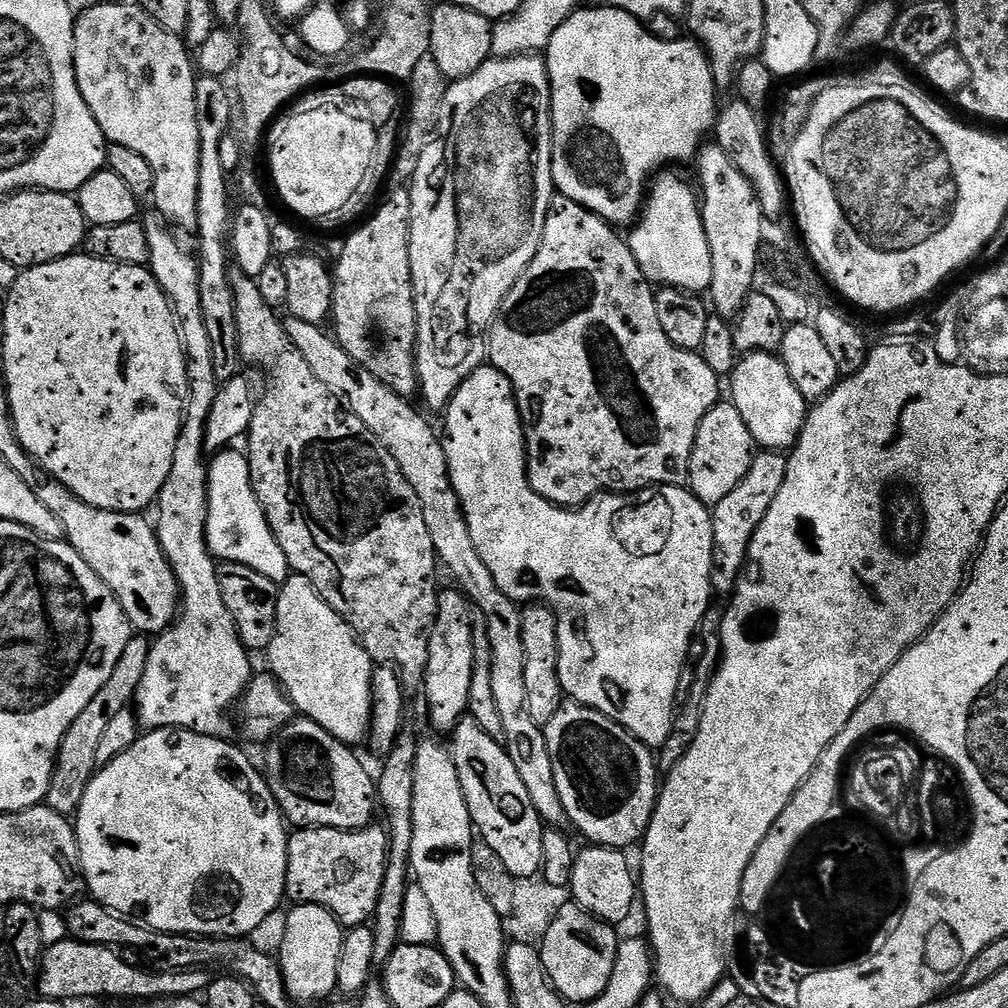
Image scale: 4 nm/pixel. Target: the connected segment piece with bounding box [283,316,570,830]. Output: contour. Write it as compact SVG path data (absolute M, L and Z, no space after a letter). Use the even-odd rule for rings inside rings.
M288 316L283 321L283 325L290 342L296 347L298 354L306 358L306 363L309 364L311 372L317 376L318 382L322 382L322 386L326 386L326 390L330 390L330 394L338 398L342 407L350 414L354 414L354 418L358 418L358 422L362 422L362 426L366 426L366 430L370 430L370 434L374 434L374 438L382 442L390 458L398 462L398 470L402 470L406 482L410 482L410 490L418 494L418 502L422 505L422 518L426 518L426 530L430 530L430 542L434 542L437 561L442 565L443 571L445 568L456 579L455 587L468 597L479 619L480 616L484 619L481 620L482 627L490 638L492 655L490 679L494 689L494 702L498 706L498 715L502 717L504 731L502 743L508 749L510 762L514 762L514 770L518 770L518 778L522 778L523 784L526 785L526 794L530 794L530 802L534 802L534 810L538 810L540 819L545 825L561 830L567 829L570 821L566 814L566 806L562 806L562 798L558 798L558 786L554 786L554 766L550 762L550 750L544 737L544 728L538 722L534 722L534 718L530 718L530 706L526 702L526 650L522 650L522 618L520 617L522 608L517 601L511 600L506 594L502 594L502 590L498 590L498 582L494 582L494 574L486 570L486 562L482 562L478 549L474 547L474 538L470 538L470 530L466 526L460 499L452 488L441 433L437 429L436 432L432 429L431 422L427 420L429 417L419 407L416 409L411 399L400 396L394 390L390 390L390 386L374 378L370 370L366 370L357 360L350 358L346 350L342 350L335 335L328 333L327 336L321 325L302 322L293 316Z

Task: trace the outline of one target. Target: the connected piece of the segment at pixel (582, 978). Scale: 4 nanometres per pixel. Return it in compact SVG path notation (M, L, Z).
M571 902L557 911L538 947L542 966L554 991L569 1005L585 1006L598 999L606 990L614 971L615 956L620 943L613 925L590 915L585 908Z

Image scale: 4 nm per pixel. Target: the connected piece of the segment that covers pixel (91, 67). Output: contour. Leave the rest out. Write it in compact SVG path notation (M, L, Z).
M132 2L132 4L96 4L93 8L86 9L81 16L79 13L75 17L75 21L72 53L74 54L78 90L82 90L82 98L86 98L86 106L90 106L90 114L94 114L98 126L103 130L105 141L118 146L130 146L130 150L134 150L134 154L142 154L142 158L146 158L146 162L150 162L150 170L154 170L154 190L151 199L156 200L157 209L155 208L155 211L169 225L175 226L177 229L195 229L198 214L198 166L200 165L200 139L198 138L198 118L196 117L198 72L194 67L194 60L189 49L177 33L168 32L158 22L154 22L154 18L150 18L136 2Z

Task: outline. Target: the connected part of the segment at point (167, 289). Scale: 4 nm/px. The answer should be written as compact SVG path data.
M151 215L142 220L146 242L150 244L147 267L172 304L188 379L184 424L180 427L170 478L166 478L166 486L160 491L154 519L156 537L180 584L182 603L176 619L151 641L150 658L136 691L134 711L144 730L186 728L189 732L228 740L232 732L232 720L228 715L234 712L252 681L254 667L248 661L249 649L236 633L230 610L226 610L226 602L222 602L222 590L216 577L218 564L208 550L208 464L204 431L210 418L210 406L214 406L218 381L206 322L202 322L197 257L188 253L187 246L159 215Z

